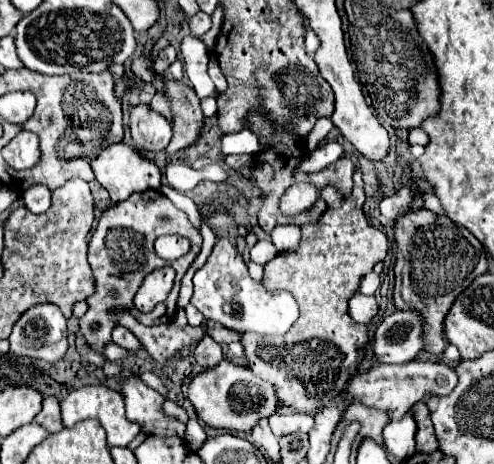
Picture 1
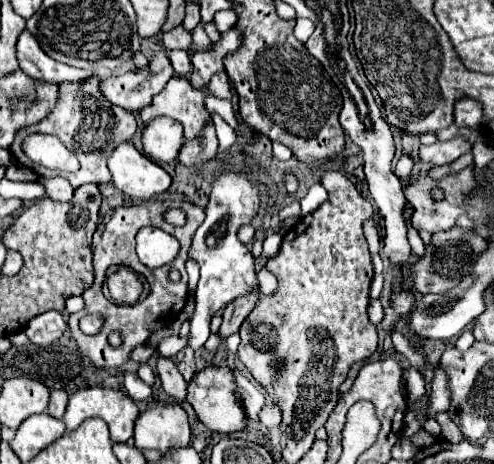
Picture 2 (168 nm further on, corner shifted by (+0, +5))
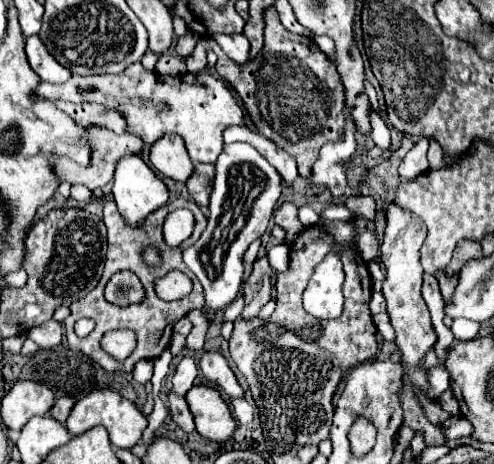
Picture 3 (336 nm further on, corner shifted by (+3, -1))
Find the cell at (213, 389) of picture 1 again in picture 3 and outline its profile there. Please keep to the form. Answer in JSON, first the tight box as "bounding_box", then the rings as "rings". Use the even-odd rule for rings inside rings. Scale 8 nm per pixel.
{"bounding_box":[186,384,236,442],"rings":[[[204,384],[192,386],[192,390],[186,394],[186,402],[202,438],[226,442],[234,434],[236,422],[218,390]]]}

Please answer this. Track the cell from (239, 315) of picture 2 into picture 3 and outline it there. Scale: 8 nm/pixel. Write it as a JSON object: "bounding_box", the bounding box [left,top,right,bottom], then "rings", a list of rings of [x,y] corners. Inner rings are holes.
{"bounding_box":[242,260,274,318],"rings":[[[256,260],[250,278],[244,284],[244,298],[246,298],[246,306],[242,316],[244,318],[252,318],[258,316],[260,308],[270,300],[274,288],[274,270],[270,266],[268,260]]]}

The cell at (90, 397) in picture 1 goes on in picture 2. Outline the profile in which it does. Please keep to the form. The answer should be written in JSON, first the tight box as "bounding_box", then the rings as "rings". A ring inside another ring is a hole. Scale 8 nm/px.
{"bounding_box":[63,386,139,442],"rings":[[[93,386],[71,394],[63,422],[67,430],[75,430],[83,420],[97,416],[109,424],[113,442],[127,442],[133,436],[137,414],[139,408],[123,390]]]}

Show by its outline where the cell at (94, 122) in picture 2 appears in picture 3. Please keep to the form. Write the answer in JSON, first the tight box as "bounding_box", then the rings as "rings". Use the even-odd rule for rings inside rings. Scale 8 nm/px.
{"bounding_box":[58,128,144,188],"rings":[[[88,128],[86,130],[88,142],[92,142],[92,162],[88,168],[72,166],[66,158],[60,158],[58,164],[58,174],[62,182],[70,184],[84,184],[88,188],[104,188],[112,176],[114,168],[120,158],[128,154],[140,154],[144,142],[140,138],[134,138],[134,134],[112,134],[110,130],[104,128]],[[68,164],[68,172],[62,172],[62,168]]]}

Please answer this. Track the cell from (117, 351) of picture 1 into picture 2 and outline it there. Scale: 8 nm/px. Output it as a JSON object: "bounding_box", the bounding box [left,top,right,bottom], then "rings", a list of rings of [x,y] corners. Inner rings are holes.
{"bounding_box":[131,346,157,362],"rings":[[[137,346],[137,348],[133,348],[133,352],[131,352],[131,360],[135,360],[135,362],[147,362],[153,354],[157,354],[157,350],[153,350],[153,348],[149,348],[149,346]]]}

